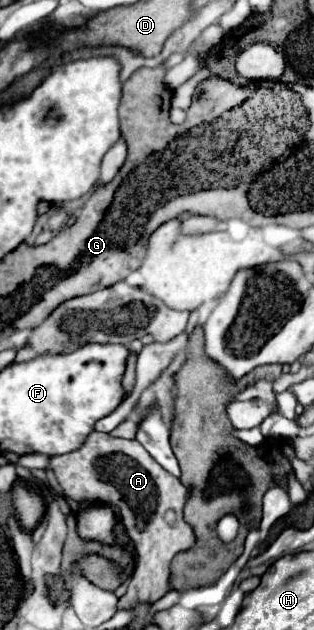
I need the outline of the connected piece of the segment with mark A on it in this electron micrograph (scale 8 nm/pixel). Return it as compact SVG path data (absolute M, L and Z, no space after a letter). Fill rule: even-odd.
M91 431L79 449L55 455L49 467L55 471L65 497L115 507L121 517L121 533L135 543L139 559L135 559L135 573L129 579L127 595L119 599L119 609L161 599L171 589L171 559L197 543L193 527L183 519L183 507L191 489L165 471L137 439L119 439L101 431ZM167 511L177 513L175 527L165 521Z

